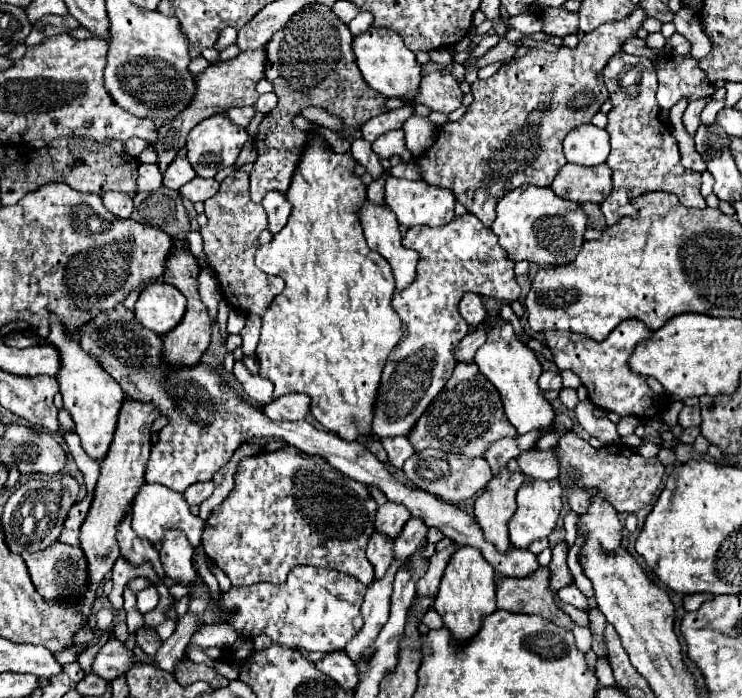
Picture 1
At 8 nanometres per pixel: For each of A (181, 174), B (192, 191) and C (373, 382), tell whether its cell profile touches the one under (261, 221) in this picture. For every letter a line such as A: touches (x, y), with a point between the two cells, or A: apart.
A: apart
B: touches (214, 194)
C: touches (268, 274)

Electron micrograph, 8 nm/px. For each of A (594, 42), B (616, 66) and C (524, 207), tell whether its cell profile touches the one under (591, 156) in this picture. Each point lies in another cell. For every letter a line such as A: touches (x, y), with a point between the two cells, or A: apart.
A: touches (565, 137)
B: touches (609, 143)
C: apart

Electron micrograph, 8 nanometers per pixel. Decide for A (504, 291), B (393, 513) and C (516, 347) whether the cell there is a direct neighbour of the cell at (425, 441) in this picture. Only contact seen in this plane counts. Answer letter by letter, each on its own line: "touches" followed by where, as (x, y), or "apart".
A: touches (433, 399)
B: apart
C: touches (499, 396)

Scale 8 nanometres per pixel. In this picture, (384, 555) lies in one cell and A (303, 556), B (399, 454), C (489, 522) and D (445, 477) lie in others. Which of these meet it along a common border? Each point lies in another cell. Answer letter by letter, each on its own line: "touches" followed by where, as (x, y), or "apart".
A: touches (367, 557)
B: apart
C: apart
D: apart

